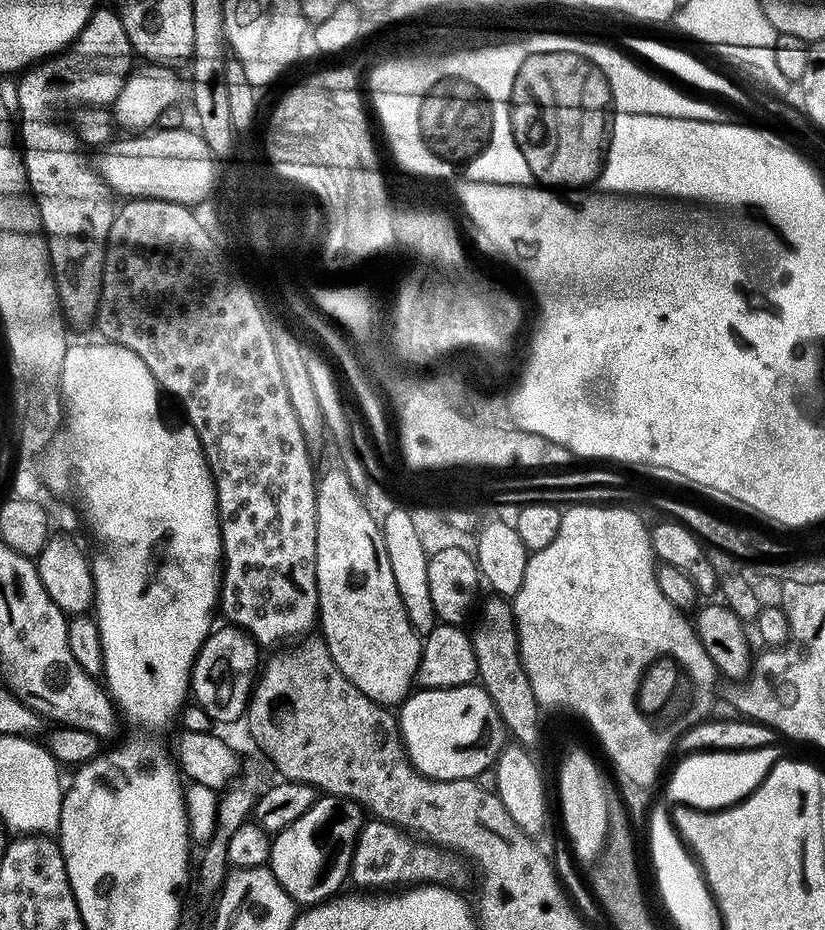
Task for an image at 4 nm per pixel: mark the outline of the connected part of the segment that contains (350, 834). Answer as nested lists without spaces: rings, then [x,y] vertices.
[[[321,795],[300,818],[290,822],[290,826],[286,826],[271,837],[272,849],[268,854],[267,867],[271,868],[274,878],[278,880],[278,886],[286,890],[286,894],[297,906],[323,904],[325,900],[335,897],[341,891],[340,883],[349,877],[352,851],[365,823],[366,816],[360,805],[352,800]]]

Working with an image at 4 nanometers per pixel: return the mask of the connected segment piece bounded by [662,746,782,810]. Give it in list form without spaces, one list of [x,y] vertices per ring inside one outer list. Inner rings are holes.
[[[776,746],[770,748],[748,748],[745,750],[744,756],[748,759],[748,773],[746,778],[735,785],[735,788],[728,781],[732,776],[732,760],[726,753],[696,752],[693,756],[684,756],[677,762],[676,769],[668,777],[666,776],[666,783],[663,785],[662,790],[670,790],[671,786],[674,798],[694,802],[700,808],[719,810],[722,808],[722,802],[734,800],[734,798],[742,798],[742,792],[750,790],[750,784],[754,784],[762,776],[762,772],[770,764],[770,760],[782,758],[782,750]]]

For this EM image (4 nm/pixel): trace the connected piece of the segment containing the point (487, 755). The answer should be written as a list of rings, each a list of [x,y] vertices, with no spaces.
[[[479,683],[463,684],[462,686],[454,686],[453,688],[423,688],[413,691],[411,695],[399,705],[398,711],[398,727],[399,736],[404,742],[404,752],[408,755],[408,760],[415,768],[421,772],[423,776],[429,776],[431,780],[470,780],[475,778],[480,771],[486,771],[493,767],[497,753],[500,752],[506,738],[505,729],[502,727],[499,714],[496,712],[495,704],[490,698],[490,694]]]

